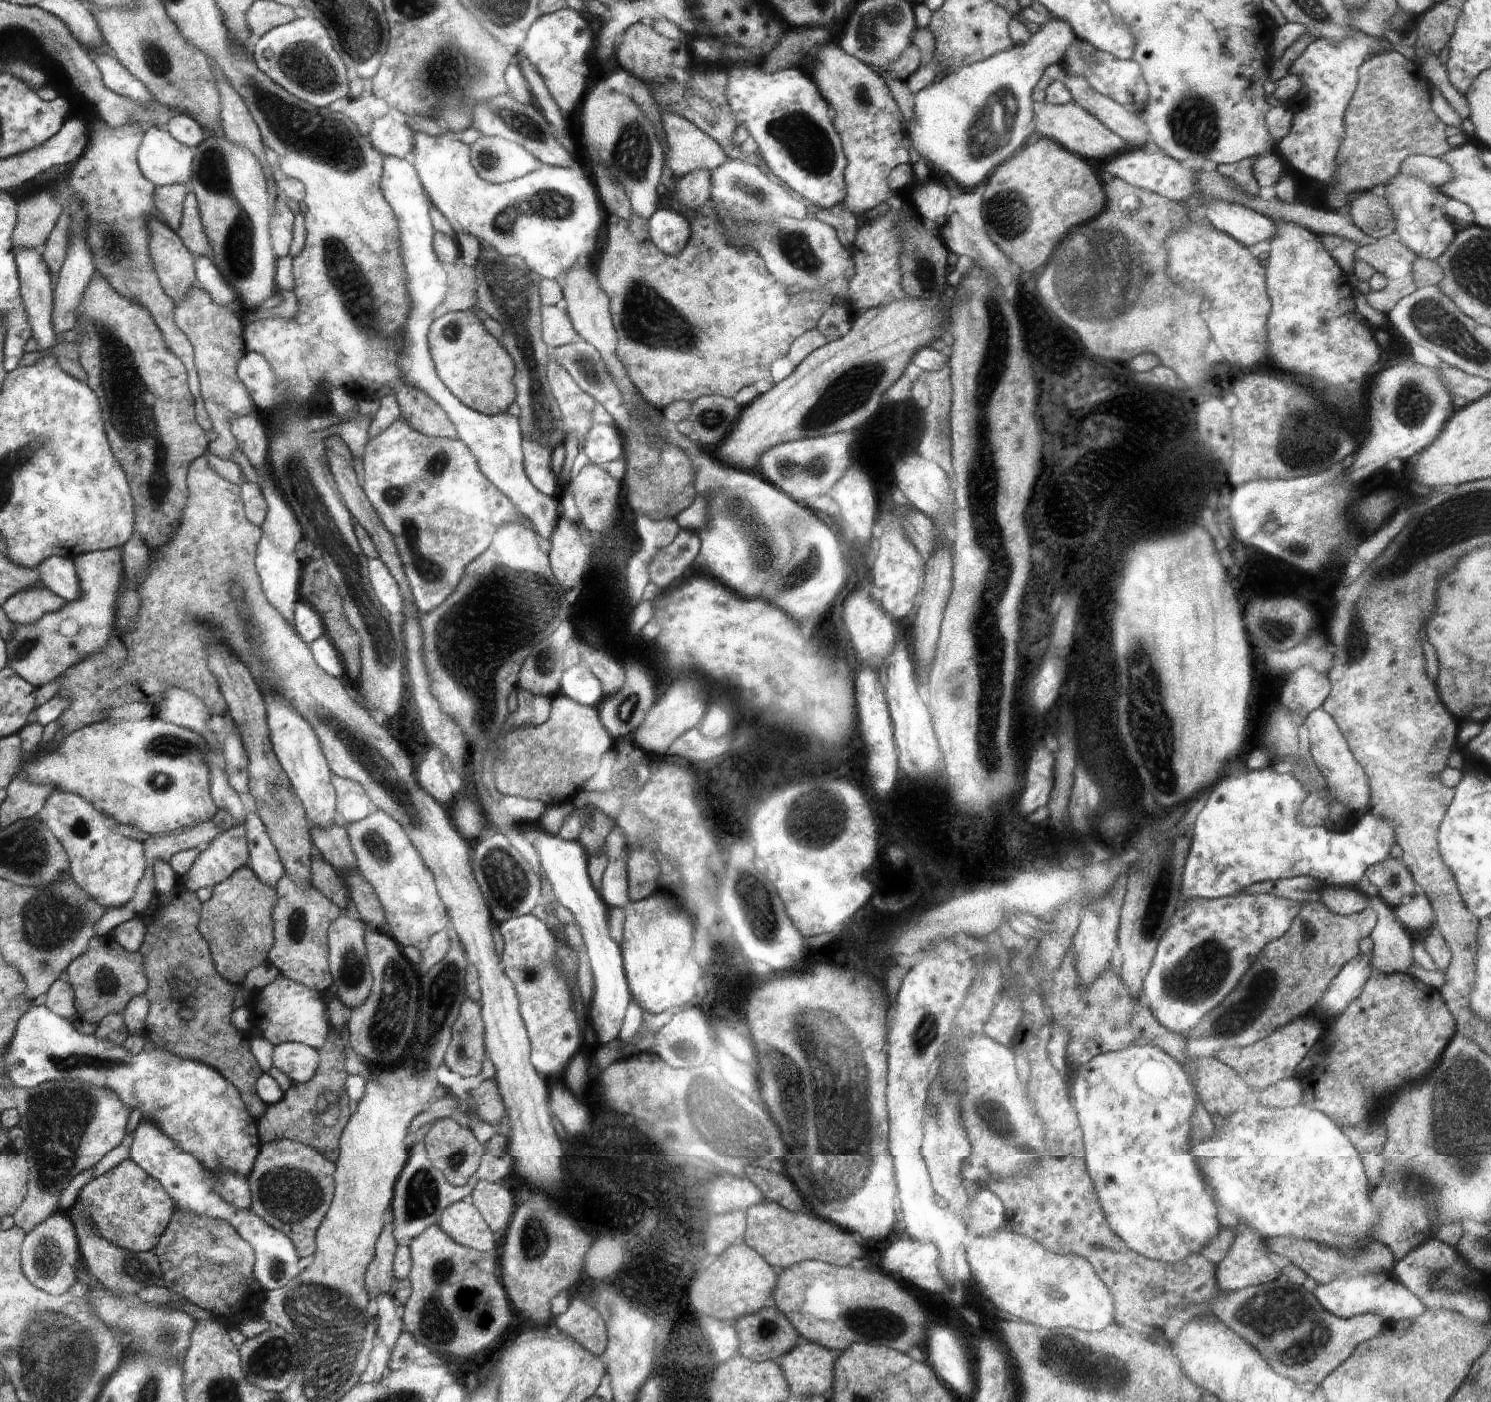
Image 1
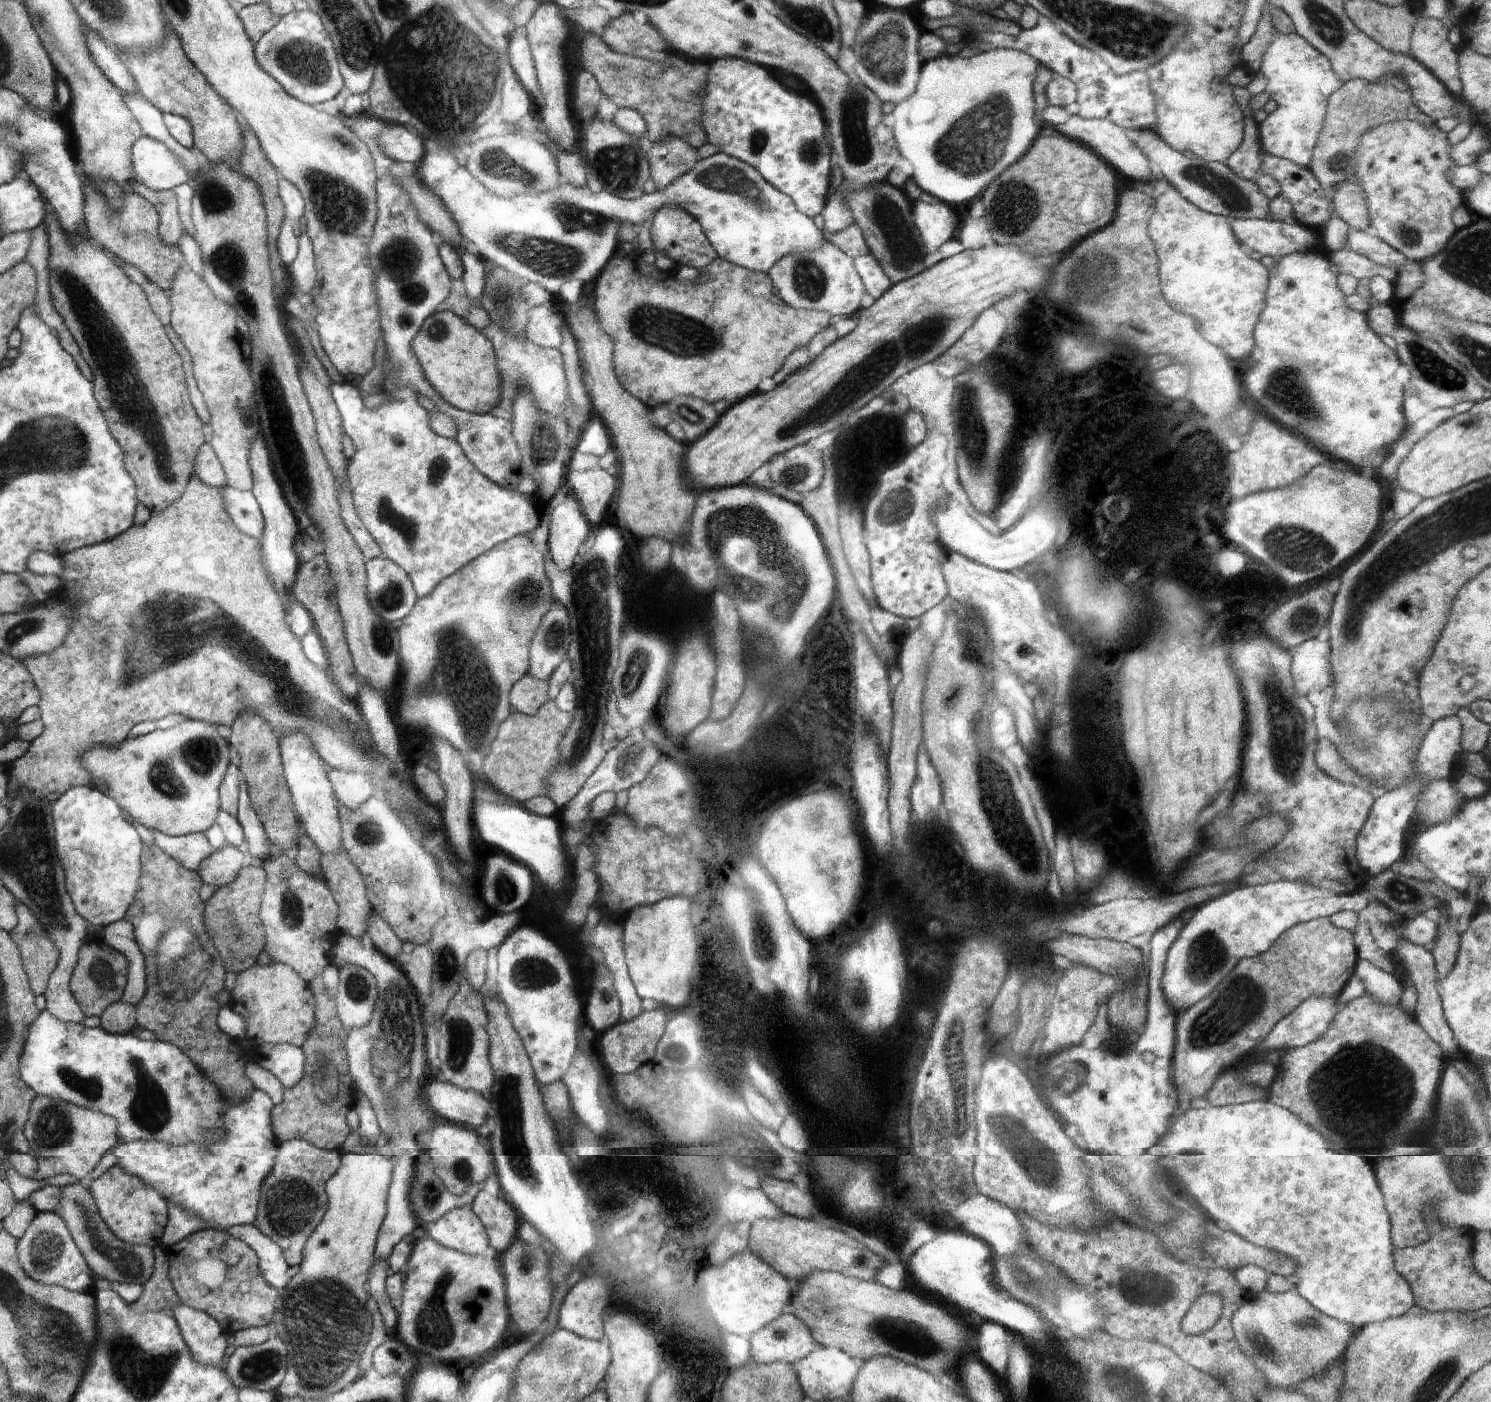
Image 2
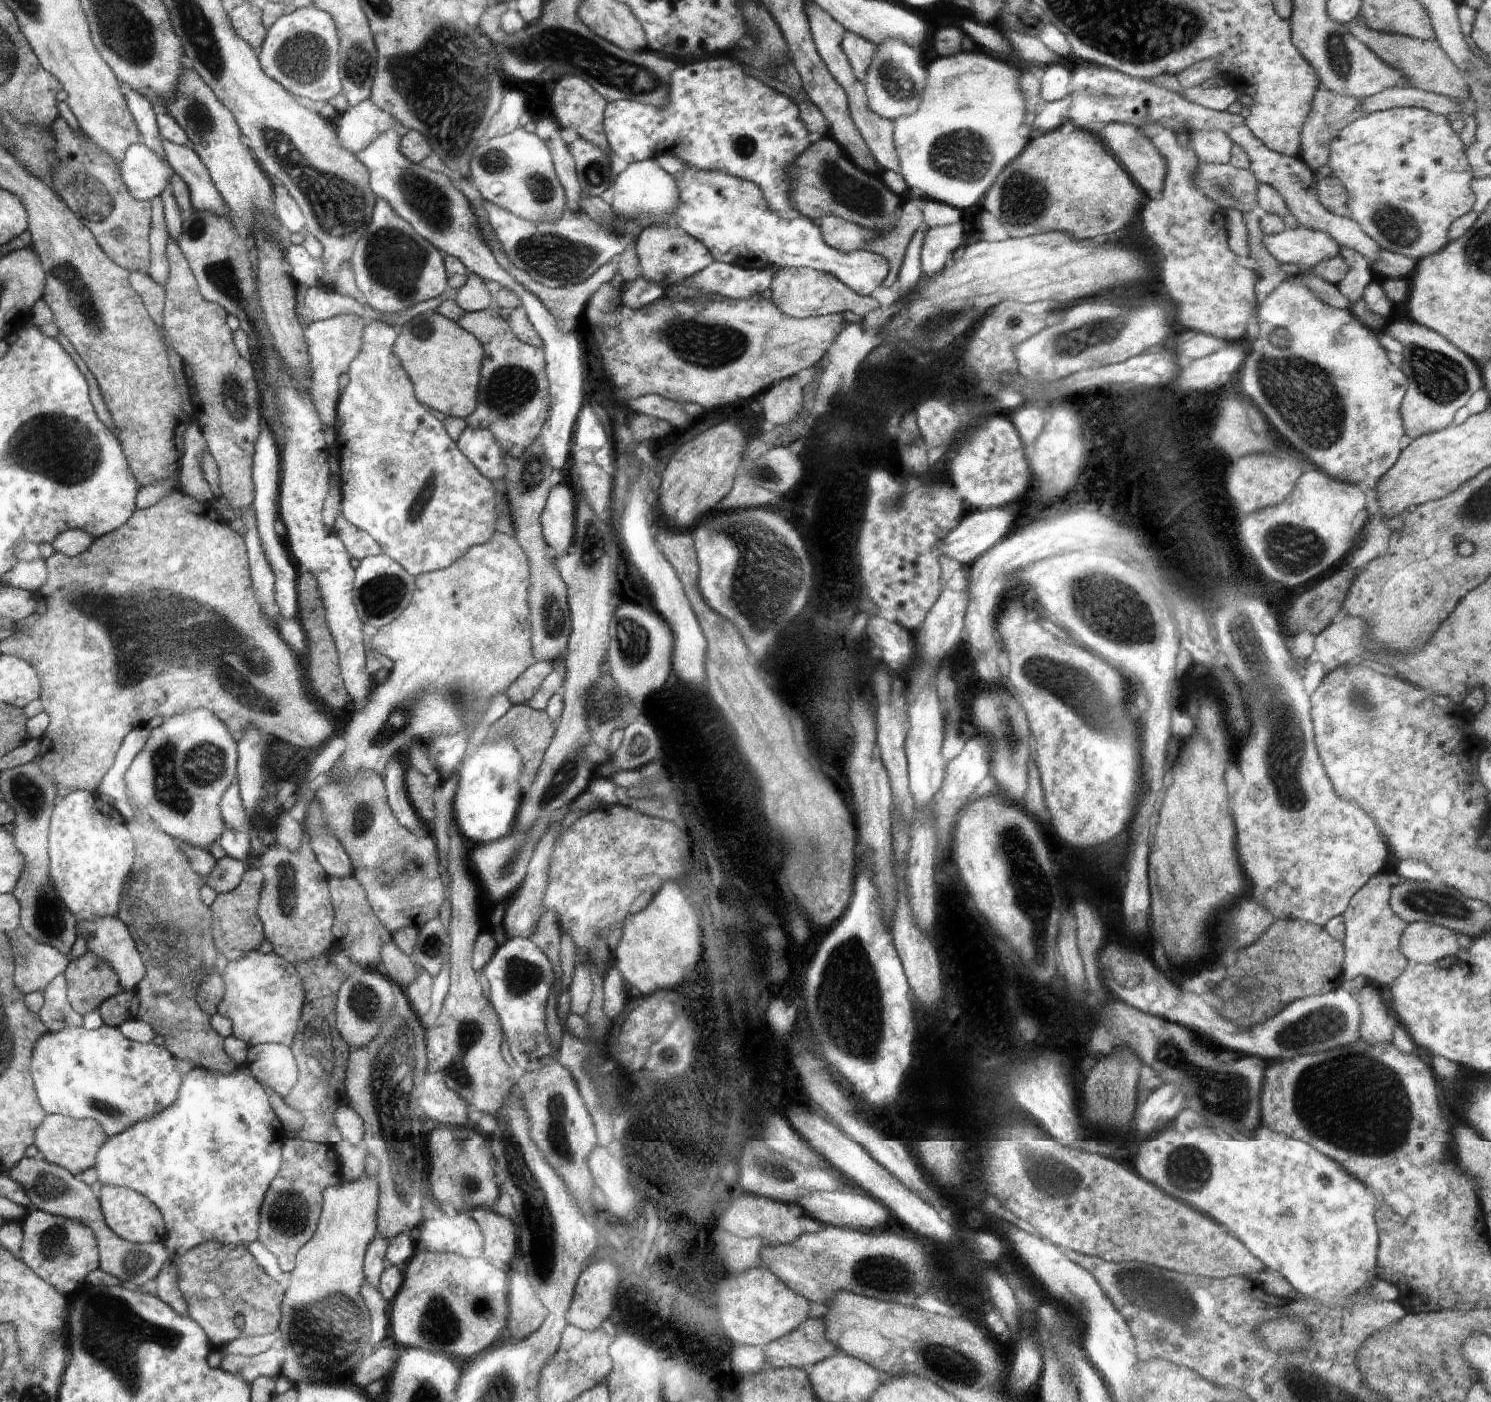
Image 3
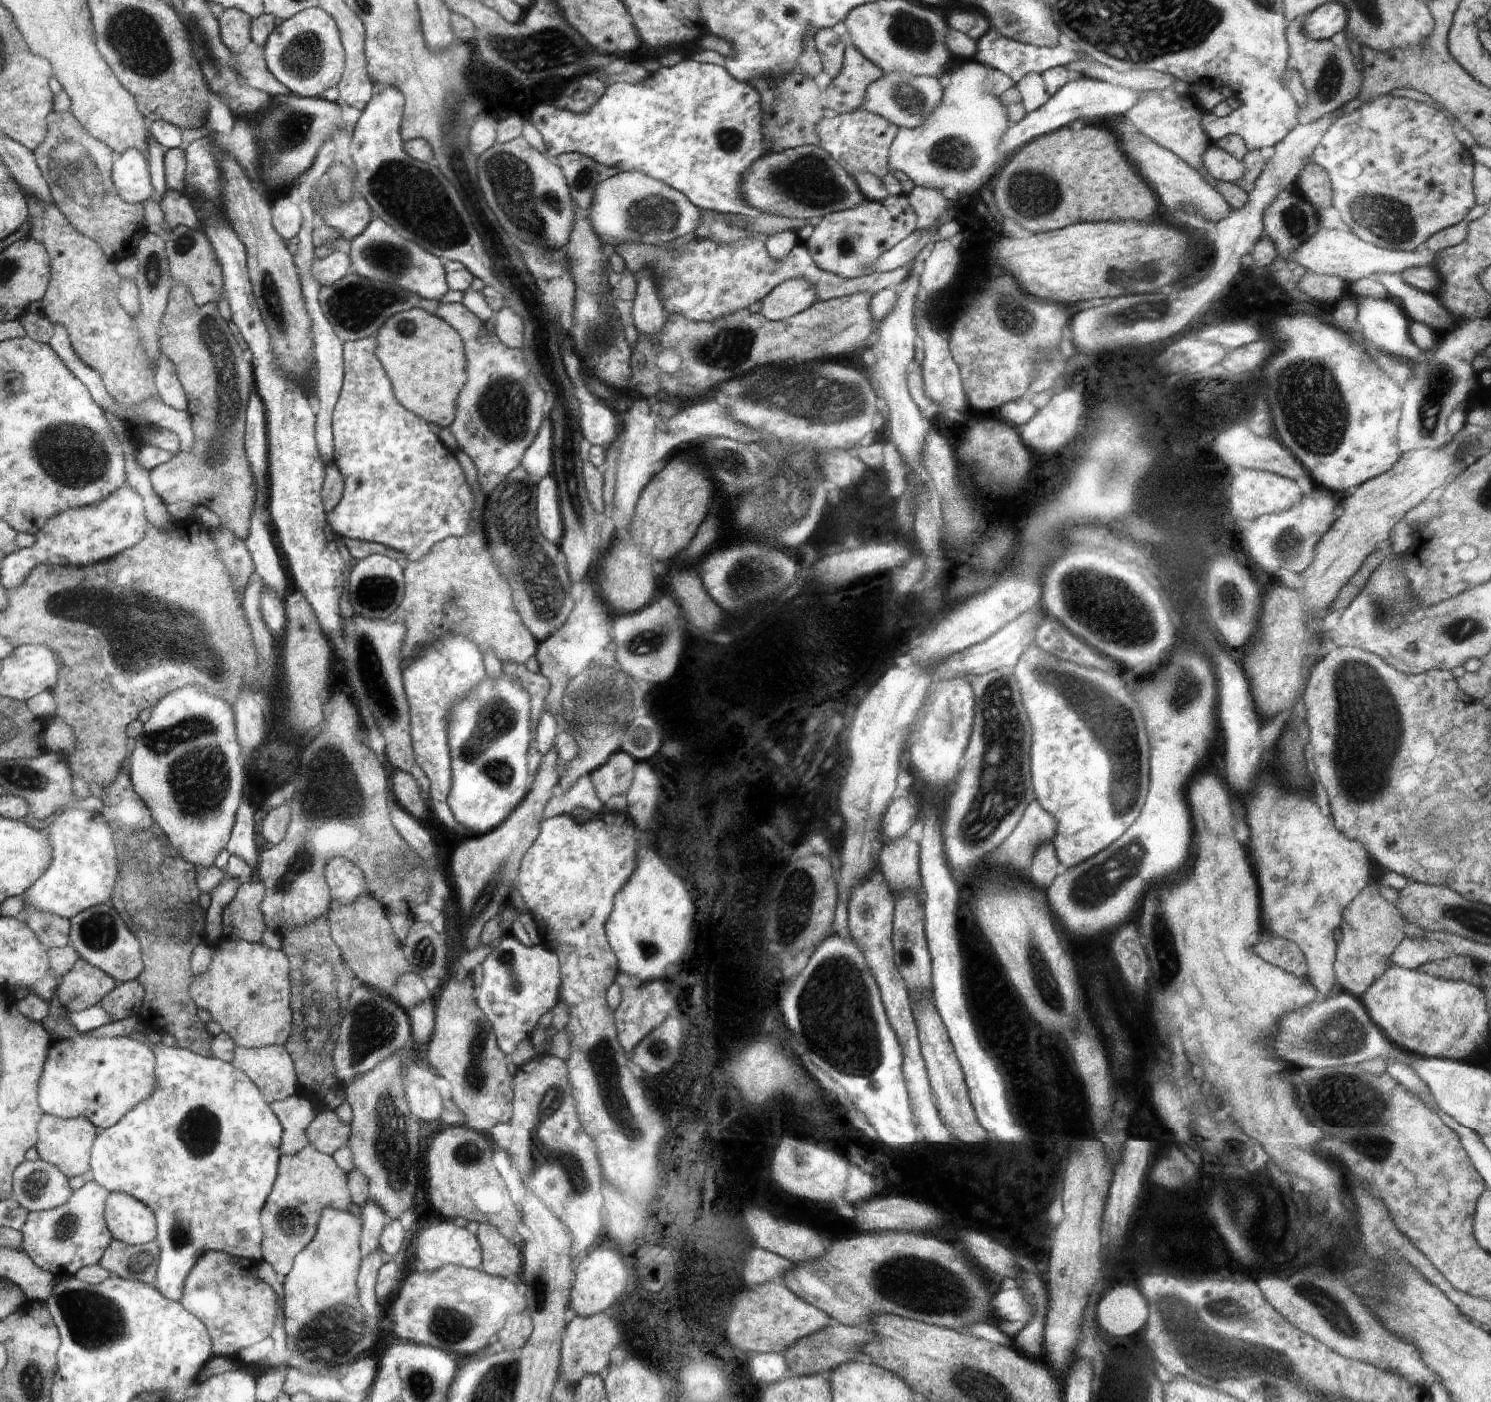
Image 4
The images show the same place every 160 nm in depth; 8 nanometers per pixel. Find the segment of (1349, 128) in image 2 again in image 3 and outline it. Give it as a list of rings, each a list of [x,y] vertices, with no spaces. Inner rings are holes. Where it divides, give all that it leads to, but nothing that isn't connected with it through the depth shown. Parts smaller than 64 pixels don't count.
[[[1320,88],[1315,92],[1312,101],[1312,110],[1308,115],[1308,118],[1304,121],[1302,130],[1301,130],[1301,154],[1300,158],[1311,168],[1312,172],[1317,175],[1327,171],[1327,164],[1329,161],[1329,146],[1331,140],[1337,135],[1339,129],[1344,128],[1349,122],[1353,120],[1362,118],[1365,114],[1364,111],[1361,111],[1361,106],[1363,102],[1361,98],[1366,97],[1353,97],[1350,95],[1339,95],[1334,94],[1332,91],[1329,91],[1326,88]]]

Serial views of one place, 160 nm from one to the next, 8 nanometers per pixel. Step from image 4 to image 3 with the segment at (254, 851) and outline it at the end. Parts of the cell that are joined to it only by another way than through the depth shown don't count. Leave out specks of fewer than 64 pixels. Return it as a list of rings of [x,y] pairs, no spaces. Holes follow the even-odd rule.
[[[233,780],[220,799],[222,820],[229,829],[248,833],[250,818],[245,813],[239,793],[239,782]]]

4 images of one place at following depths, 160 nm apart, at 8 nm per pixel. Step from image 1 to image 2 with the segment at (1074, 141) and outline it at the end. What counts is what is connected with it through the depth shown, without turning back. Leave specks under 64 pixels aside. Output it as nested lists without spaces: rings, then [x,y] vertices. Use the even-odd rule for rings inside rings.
[[[1078,114],[1071,115],[1067,121],[1057,124],[1048,125],[1053,132],[1067,136],[1069,139],[1076,140],[1080,143],[1090,146],[1090,148],[1102,156],[1108,164],[1114,164],[1120,174],[1126,178],[1132,176],[1132,180],[1148,180],[1150,178],[1151,164],[1144,153],[1136,146],[1136,143],[1130,138],[1128,130],[1119,127],[1108,119],[1087,119]]]

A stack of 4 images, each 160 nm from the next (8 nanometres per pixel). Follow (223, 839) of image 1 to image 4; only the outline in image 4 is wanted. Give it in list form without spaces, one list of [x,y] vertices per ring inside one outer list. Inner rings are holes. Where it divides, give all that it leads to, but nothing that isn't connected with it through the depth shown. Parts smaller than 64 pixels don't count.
[[[238,878],[224,879],[207,897],[208,912],[206,912],[207,928],[205,932],[208,932],[208,941],[206,943],[212,948],[218,947],[223,940],[221,917],[227,905],[234,899],[240,884]]]

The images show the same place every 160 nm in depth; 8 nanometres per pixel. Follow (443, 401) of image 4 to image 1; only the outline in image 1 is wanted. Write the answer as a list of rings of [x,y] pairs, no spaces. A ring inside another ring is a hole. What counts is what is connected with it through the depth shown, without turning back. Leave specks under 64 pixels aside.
[[[468,308],[464,311],[451,311],[434,320],[436,324],[432,324],[432,346],[430,352],[432,354],[432,362],[435,364],[436,372],[440,372],[440,380],[444,380],[443,384],[447,388],[452,388],[451,392],[458,396],[458,399],[464,404],[468,404],[468,408],[476,412],[482,412],[485,415],[503,415],[508,410],[508,406],[517,398],[517,388],[512,378],[515,378],[514,362],[508,356],[508,352],[500,344],[499,340],[484,328],[483,314],[476,312],[474,308]]]

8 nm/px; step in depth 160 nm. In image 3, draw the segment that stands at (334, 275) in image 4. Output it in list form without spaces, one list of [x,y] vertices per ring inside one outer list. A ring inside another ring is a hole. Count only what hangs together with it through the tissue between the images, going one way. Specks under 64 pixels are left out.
[[[287,243],[284,247],[284,256],[291,266],[290,273],[296,284],[322,287],[324,264],[321,258],[313,258],[303,245],[291,243]]]

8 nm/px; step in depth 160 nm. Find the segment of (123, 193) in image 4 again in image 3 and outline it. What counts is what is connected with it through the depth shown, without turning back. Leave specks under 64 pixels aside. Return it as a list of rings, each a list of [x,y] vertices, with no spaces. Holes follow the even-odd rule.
[[[142,142],[131,144],[124,160],[118,164],[124,184],[129,188],[131,195],[141,201],[151,201],[155,196],[162,195],[175,174],[166,157],[161,157],[154,149]]]

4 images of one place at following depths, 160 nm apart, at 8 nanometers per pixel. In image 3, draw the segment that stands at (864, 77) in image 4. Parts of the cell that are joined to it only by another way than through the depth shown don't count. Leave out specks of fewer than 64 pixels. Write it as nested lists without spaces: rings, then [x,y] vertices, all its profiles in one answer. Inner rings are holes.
[[[845,31],[842,48],[857,79],[864,81],[864,76],[875,51],[875,44],[865,36]]]

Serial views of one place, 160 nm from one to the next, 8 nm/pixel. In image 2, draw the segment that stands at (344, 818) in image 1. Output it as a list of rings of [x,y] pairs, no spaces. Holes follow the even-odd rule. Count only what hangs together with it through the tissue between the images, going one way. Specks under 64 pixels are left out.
[[[330,769],[329,780],[333,784],[338,802],[357,809],[365,800],[374,796],[371,779],[366,773],[346,769]]]

